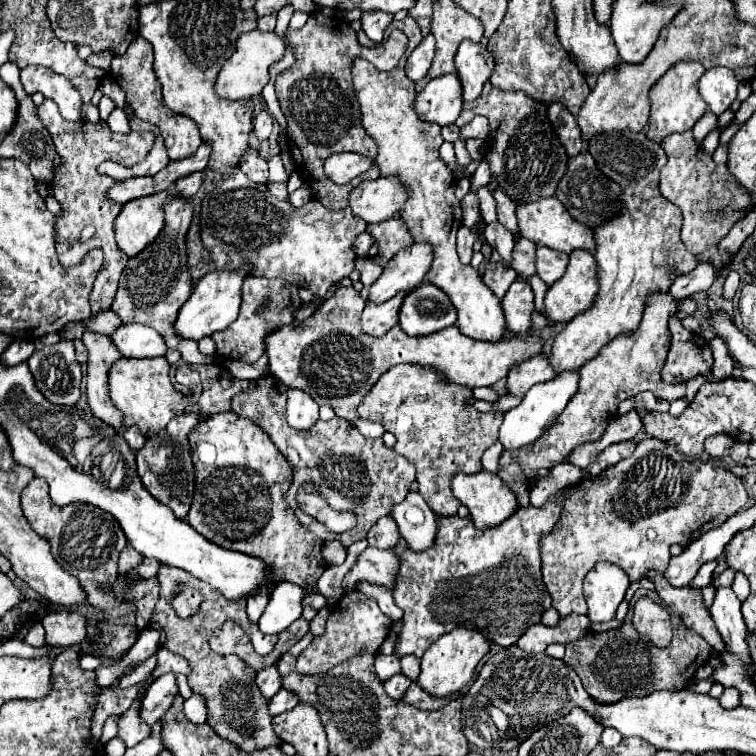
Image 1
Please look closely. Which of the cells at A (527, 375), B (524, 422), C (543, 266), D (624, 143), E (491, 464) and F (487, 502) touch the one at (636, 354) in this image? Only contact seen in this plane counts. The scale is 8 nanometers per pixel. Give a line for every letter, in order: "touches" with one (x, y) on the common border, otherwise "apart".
A: apart
B: touches (553, 423)
C: apart
D: touches (626, 332)
E: touches (499, 461)
F: touches (509, 488)

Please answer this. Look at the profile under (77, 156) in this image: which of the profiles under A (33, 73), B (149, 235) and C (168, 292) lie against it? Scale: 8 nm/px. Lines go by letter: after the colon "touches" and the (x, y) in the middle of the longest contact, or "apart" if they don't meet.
A: touches (60, 112)
B: touches (114, 236)
C: touches (118, 283)

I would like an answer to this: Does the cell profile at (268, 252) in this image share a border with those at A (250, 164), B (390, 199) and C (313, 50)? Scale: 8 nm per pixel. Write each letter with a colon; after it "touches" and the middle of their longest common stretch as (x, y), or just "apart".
A: touches (250, 179)
B: touches (357, 216)
C: touches (327, 207)

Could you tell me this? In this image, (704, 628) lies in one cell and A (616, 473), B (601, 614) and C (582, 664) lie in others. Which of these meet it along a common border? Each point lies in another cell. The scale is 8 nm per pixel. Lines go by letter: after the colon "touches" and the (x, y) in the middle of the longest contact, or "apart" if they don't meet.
A: touches (654, 569)
B: apart
C: touches (691, 629)

